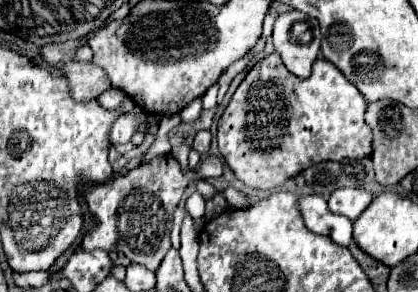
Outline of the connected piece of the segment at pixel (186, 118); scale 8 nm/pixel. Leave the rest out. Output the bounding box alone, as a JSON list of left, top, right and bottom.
[179,99,203,123]

